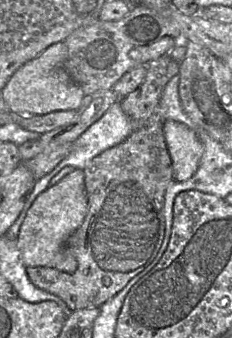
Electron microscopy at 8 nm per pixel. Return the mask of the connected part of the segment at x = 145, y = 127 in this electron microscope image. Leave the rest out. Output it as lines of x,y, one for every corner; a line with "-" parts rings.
169,54
163,55
150,61
147,65
147,74
143,83
132,93
121,99
121,107
124,113
134,124
133,132
121,143
111,147
93,158
84,168
85,189
88,199
88,211
82,225
67,239
66,249
76,258
78,266
74,273
65,273
50,267
26,267
30,281
39,289
44,290
62,299
70,311
77,311
86,308
99,308
103,303
121,291
127,283
137,274
142,272
147,266
153,263
154,258
159,252
165,235
164,218
164,195
168,185
174,180
171,158
167,149
163,126
164,122
159,116
159,102
163,90
169,80
180,71
180,63
175,61

